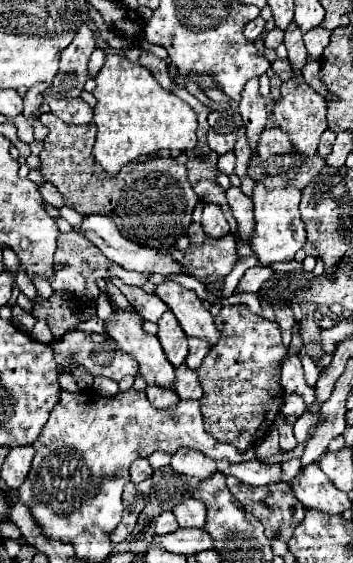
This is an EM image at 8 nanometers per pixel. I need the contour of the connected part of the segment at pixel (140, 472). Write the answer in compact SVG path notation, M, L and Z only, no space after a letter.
M139 457L139 459L133 461L133 467L129 469L129 473L131 473L133 483L141 483L143 479L147 479L153 473L153 469L151 469L151 465L145 457Z

